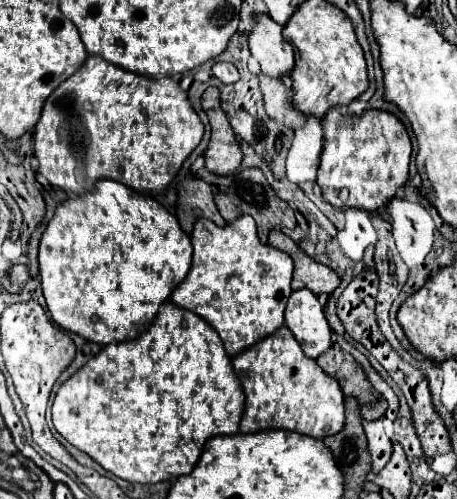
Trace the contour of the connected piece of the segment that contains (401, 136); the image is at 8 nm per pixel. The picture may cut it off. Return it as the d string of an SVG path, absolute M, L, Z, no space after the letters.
M332 107L324 119L322 119L322 131L324 131L324 151L320 157L318 167L318 185L322 189L322 197L332 203L338 209L364 209L364 211L376 211L386 207L386 203L396 195L396 189L402 187L408 181L408 165L412 155L410 137L392 113L386 111L364 111L362 115L342 115L336 107Z

